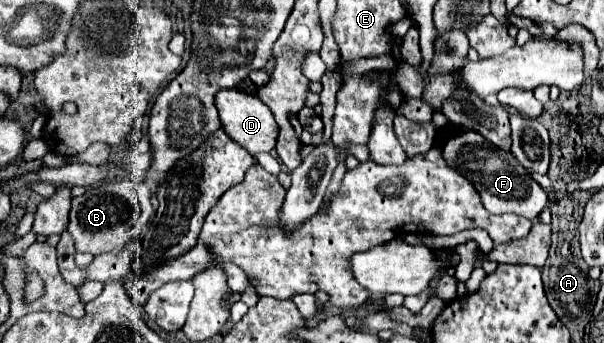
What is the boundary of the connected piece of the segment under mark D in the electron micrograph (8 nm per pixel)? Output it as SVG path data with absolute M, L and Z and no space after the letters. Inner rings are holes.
M221 89L215 95L215 105L219 111L219 119L223 125L223 131L241 147L245 147L251 155L257 155L261 151L271 151L277 141L277 123L271 113L271 109L255 95L241 93L237 89Z

